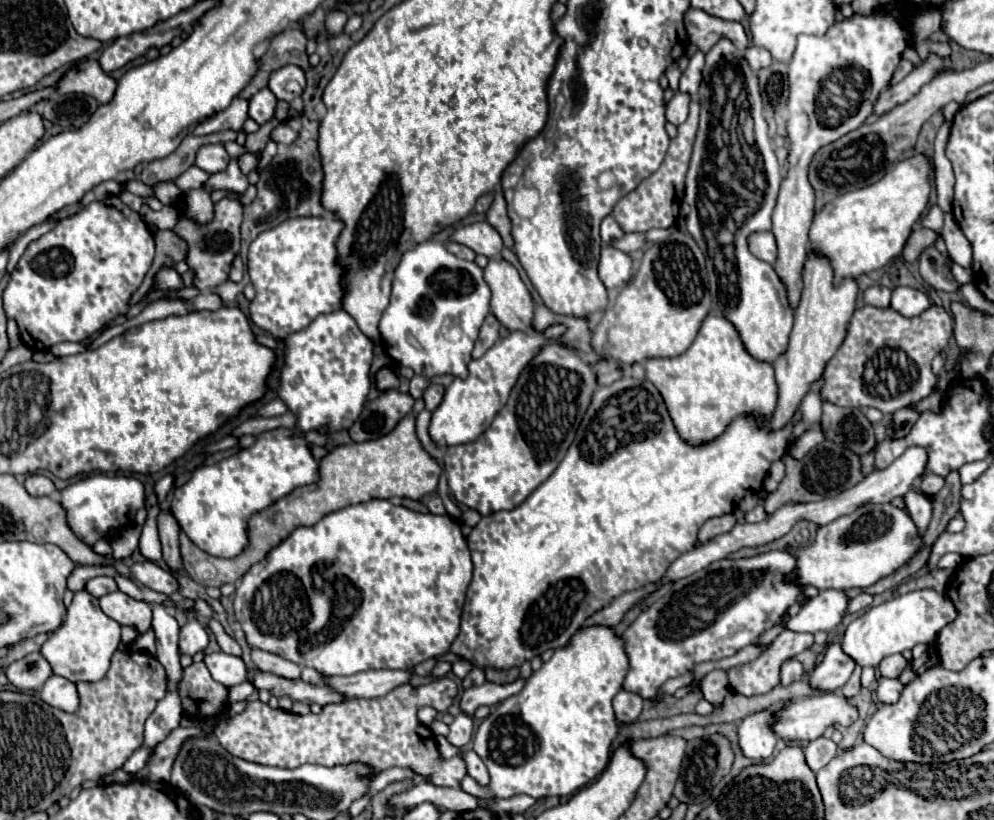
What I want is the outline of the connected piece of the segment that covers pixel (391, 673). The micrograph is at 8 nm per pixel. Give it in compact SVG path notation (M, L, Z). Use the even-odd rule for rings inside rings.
M372 670L358 672L356 676L332 676L332 680L324 676L324 684L336 688L346 698L376 698L408 684L412 674L412 670Z

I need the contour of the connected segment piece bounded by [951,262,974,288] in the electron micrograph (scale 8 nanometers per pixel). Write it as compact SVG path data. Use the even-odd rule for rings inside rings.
M952 262L951 265L951 273L954 279L959 284L960 288L970 283L974 280L974 273L972 272L972 268L970 268L970 275L969 275L969 268L962 268L960 265Z

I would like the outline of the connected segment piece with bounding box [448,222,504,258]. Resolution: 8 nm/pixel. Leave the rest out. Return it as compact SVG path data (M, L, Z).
M474 222L474 224L466 224L462 228L456 228L448 240L464 244L464 246L472 248L476 254L482 254L486 258L498 256L504 246L500 240L500 234L492 232L492 228L488 228L488 222Z

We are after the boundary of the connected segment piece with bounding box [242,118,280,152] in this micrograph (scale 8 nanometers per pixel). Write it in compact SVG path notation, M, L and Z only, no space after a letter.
M273 118L270 122L262 124L262 126L258 128L258 132L248 134L248 138L246 138L246 146L242 148L242 152L244 152L244 150L248 150L248 152L262 152L264 146L266 146L266 142L268 142L268 132L270 132L274 126L278 126L279 124L280 122L276 118Z

